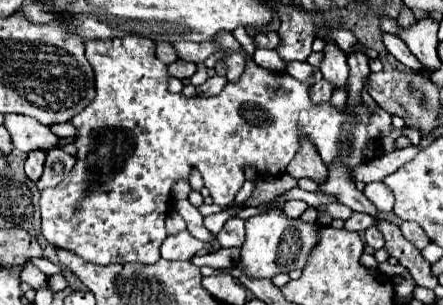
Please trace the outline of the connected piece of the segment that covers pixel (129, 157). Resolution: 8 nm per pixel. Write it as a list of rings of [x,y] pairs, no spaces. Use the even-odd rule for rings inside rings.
[[[129,35],[125,39],[91,39],[85,43],[85,55],[87,55],[87,61],[91,63],[93,71],[95,71],[95,87],[97,87],[97,95],[95,99],[91,101],[91,105],[87,109],[81,111],[81,115],[75,115],[71,119],[71,123],[77,127],[77,137],[75,137],[75,145],[77,145],[77,163],[73,167],[73,171],[53,189],[45,189],[41,191],[41,199],[39,199],[39,207],[41,207],[41,233],[43,237],[53,245],[53,247],[61,247],[61,249],[67,249],[91,263],[97,263],[97,265],[109,265],[109,263],[157,263],[159,261],[159,247],[163,243],[163,239],[167,237],[167,229],[165,229],[165,217],[169,213],[169,203],[171,203],[171,187],[177,179],[187,179],[189,173],[191,173],[191,167],[197,169],[203,177],[203,183],[205,187],[209,189],[211,197],[213,197],[213,203],[221,205],[221,207],[227,207],[233,203],[237,191],[241,189],[241,185],[245,183],[245,175],[243,175],[243,167],[245,165],[253,165],[259,169],[261,175],[265,177],[275,177],[279,173],[285,171],[285,167],[289,165],[289,161],[295,157],[299,145],[303,139],[309,139],[315,149],[319,151],[319,157],[323,159],[325,165],[331,165],[339,161],[347,167],[347,169],[355,169],[357,165],[365,163],[365,149],[371,141],[371,135],[367,133],[367,125],[369,125],[369,119],[373,115],[373,109],[367,107],[365,103],[357,105],[353,111],[351,109],[335,109],[331,103],[321,103],[321,105],[315,105],[311,99],[309,99],[309,87],[311,83],[301,83],[297,79],[293,79],[291,75],[287,73],[273,73],[269,69],[263,69],[261,65],[257,65],[253,59],[247,61],[245,65],[245,71],[241,75],[241,79],[237,81],[229,81],[223,91],[215,97],[191,97],[187,99],[185,95],[181,93],[169,93],[167,91],[167,81],[169,81],[169,75],[167,75],[167,65],[161,63],[157,57],[155,57],[155,43],[151,39],[143,39],[143,37],[135,37],[135,35]],[[351,119],[355,119],[355,127],[351,129],[351,135],[347,135],[343,131],[345,123],[351,123]]]

